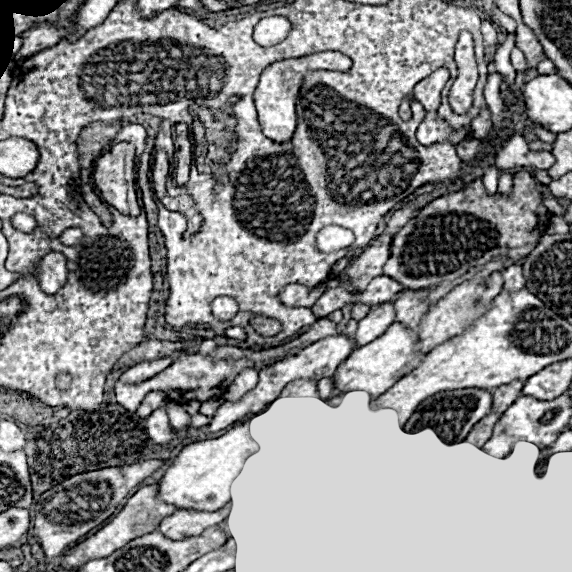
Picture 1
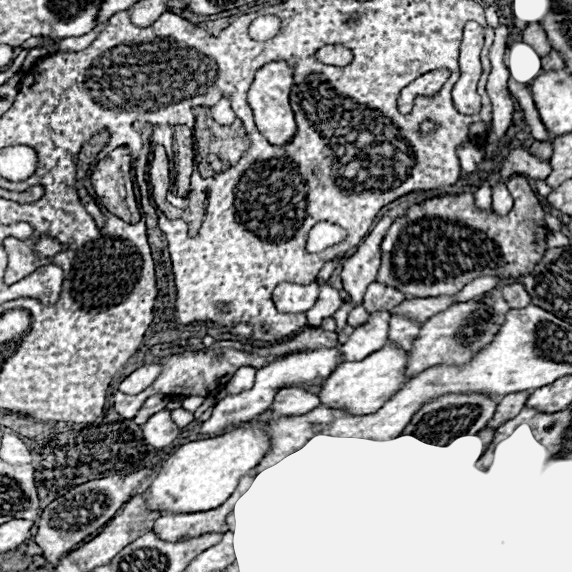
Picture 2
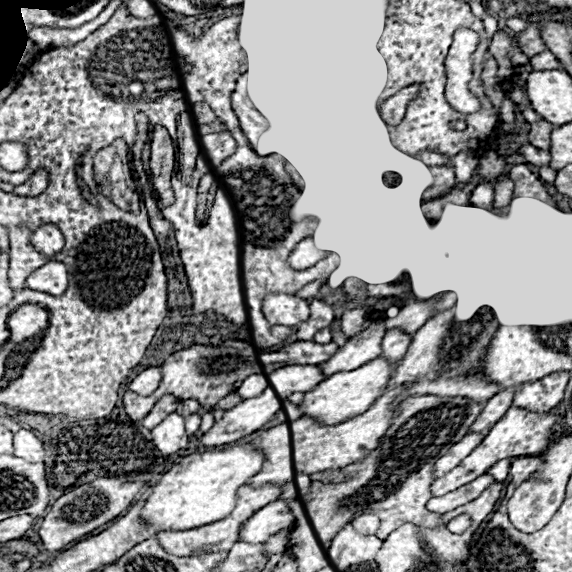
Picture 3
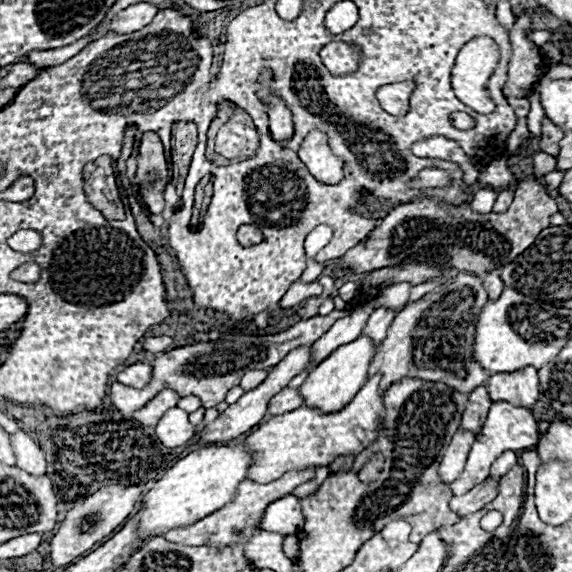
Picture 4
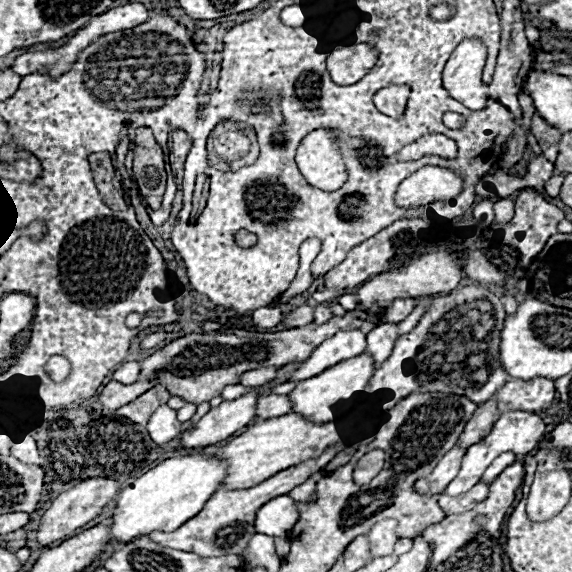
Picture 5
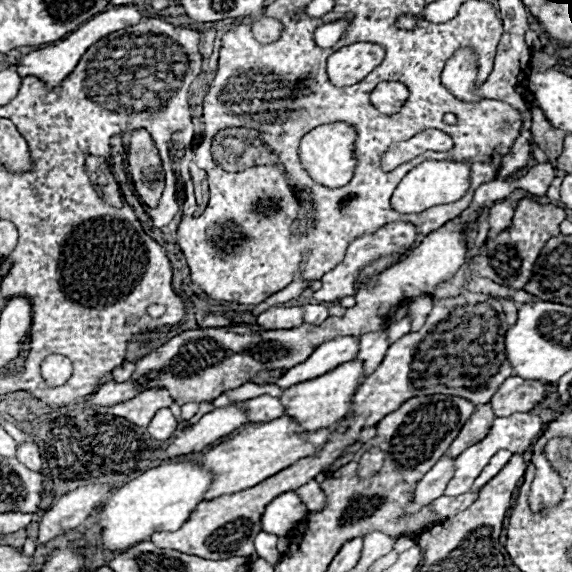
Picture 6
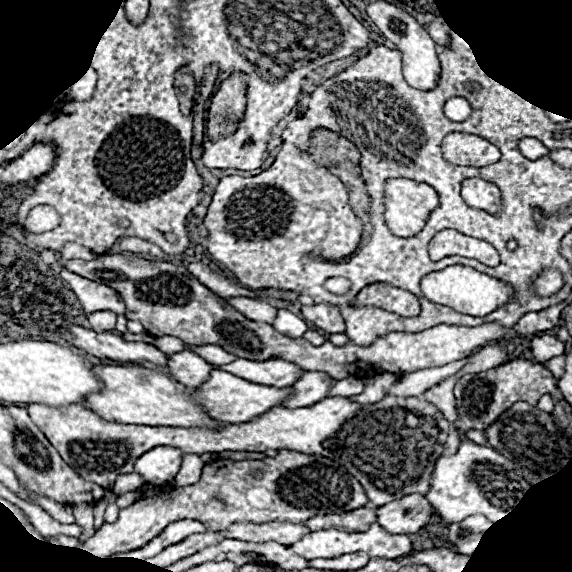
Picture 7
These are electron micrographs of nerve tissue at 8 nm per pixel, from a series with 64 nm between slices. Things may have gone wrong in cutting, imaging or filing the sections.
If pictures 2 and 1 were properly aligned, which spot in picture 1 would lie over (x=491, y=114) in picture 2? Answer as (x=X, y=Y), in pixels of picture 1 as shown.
(x=489, y=115)

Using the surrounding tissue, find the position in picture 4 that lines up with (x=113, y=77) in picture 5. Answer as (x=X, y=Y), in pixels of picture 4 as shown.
(x=114, y=83)

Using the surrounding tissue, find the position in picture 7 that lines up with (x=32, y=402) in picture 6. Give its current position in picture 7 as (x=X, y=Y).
(x=9, y=231)

